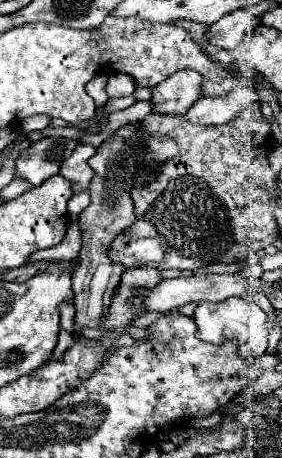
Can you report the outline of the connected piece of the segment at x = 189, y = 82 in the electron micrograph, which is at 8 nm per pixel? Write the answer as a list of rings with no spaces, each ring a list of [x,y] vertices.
[[[179,71],[169,79],[169,85],[157,85],[151,95],[153,113],[185,115],[187,109],[201,97],[201,75],[197,71]]]

